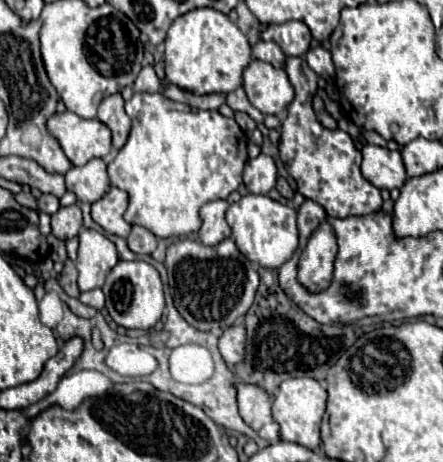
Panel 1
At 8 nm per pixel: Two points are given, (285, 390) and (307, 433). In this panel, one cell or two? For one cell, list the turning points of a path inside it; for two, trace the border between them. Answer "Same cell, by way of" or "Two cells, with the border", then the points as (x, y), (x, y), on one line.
Same cell, by way of (310, 424)

